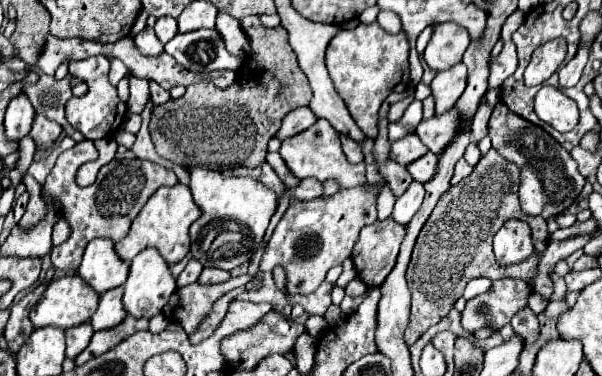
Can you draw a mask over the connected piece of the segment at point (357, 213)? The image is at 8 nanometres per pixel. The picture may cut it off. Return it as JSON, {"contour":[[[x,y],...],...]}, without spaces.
{"contour":[[[364,186],[354,190],[340,190],[334,196],[306,202],[292,198],[288,210],[266,244],[260,270],[272,272],[276,266],[282,266],[286,272],[288,294],[314,292],[324,282],[326,272],[332,266],[338,266],[350,258],[362,226],[376,220],[376,192],[376,186]]]}

